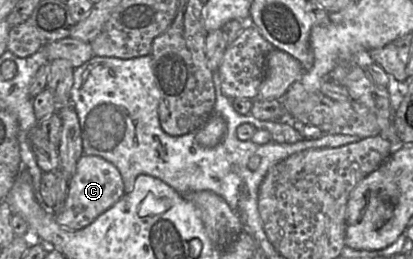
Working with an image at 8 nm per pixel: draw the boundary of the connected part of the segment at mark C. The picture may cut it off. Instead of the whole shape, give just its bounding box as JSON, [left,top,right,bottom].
[53,154,124,230]

